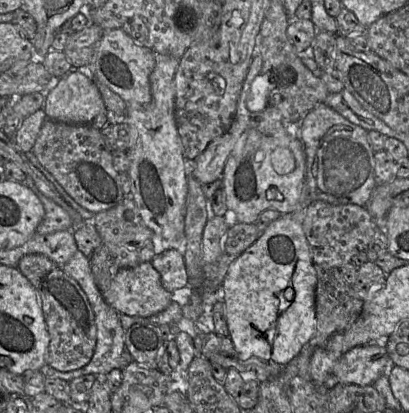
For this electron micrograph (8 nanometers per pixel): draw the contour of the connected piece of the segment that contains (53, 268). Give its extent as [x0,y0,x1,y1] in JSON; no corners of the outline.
[17,254,96,372]

